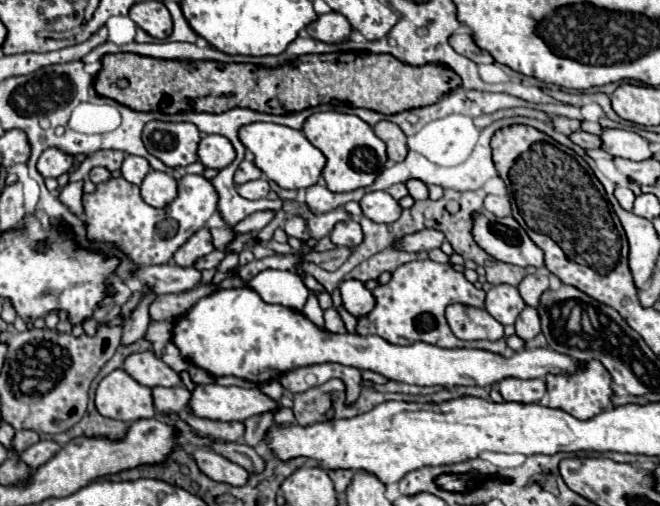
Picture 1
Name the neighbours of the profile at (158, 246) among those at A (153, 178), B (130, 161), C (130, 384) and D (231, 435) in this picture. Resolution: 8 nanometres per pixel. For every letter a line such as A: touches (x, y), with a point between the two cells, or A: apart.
A: touches (152, 205)
B: touches (129, 181)
C: apart
D: apart

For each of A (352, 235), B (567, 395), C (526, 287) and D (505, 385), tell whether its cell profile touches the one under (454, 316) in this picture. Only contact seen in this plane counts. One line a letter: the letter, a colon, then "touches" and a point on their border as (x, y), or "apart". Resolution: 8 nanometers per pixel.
A: apart
B: apart
C: apart
D: apart

